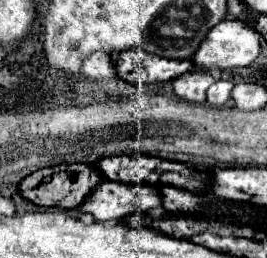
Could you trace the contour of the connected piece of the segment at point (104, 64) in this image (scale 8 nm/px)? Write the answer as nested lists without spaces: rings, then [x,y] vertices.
[[[91,52],[85,60],[83,60],[83,68],[81,72],[89,78],[117,78],[113,66],[111,66],[111,60],[105,52]]]

